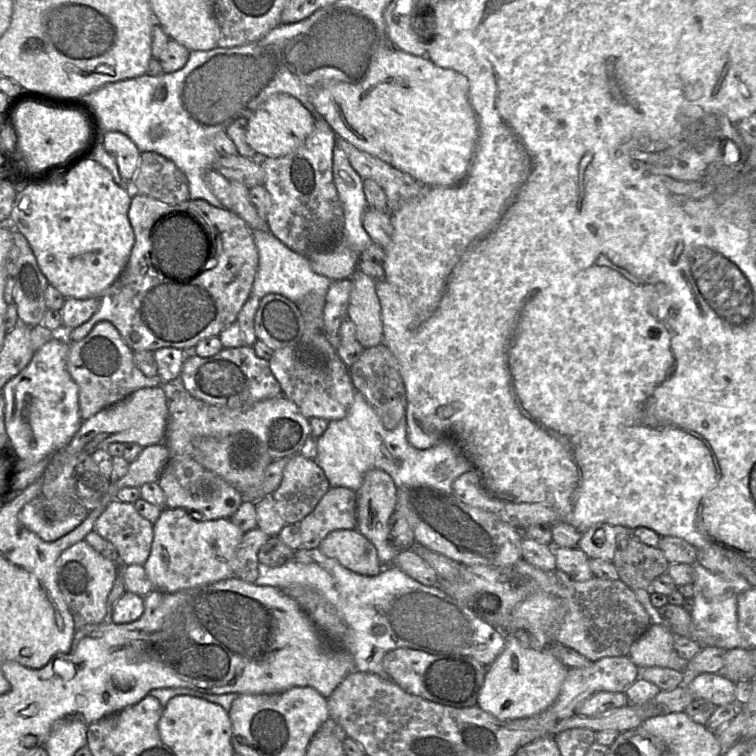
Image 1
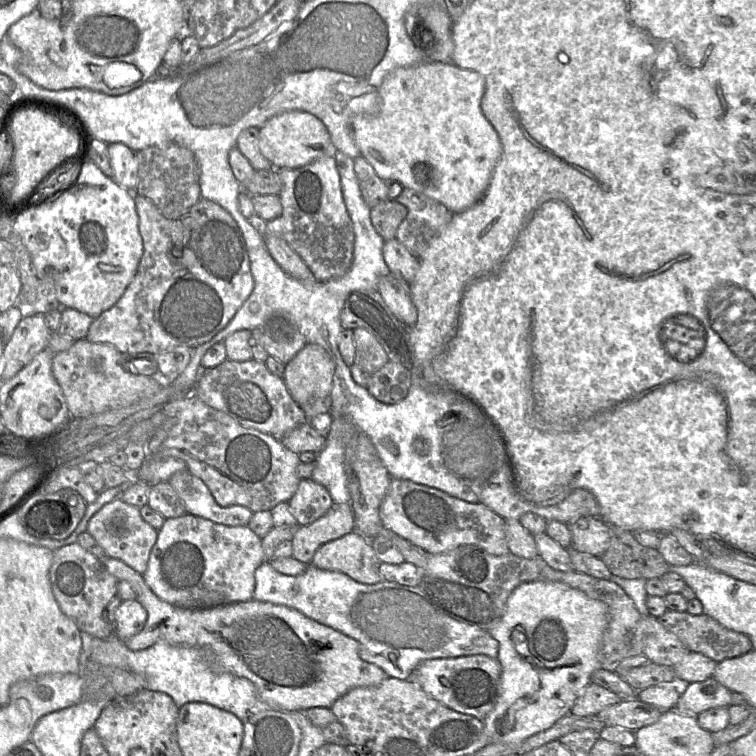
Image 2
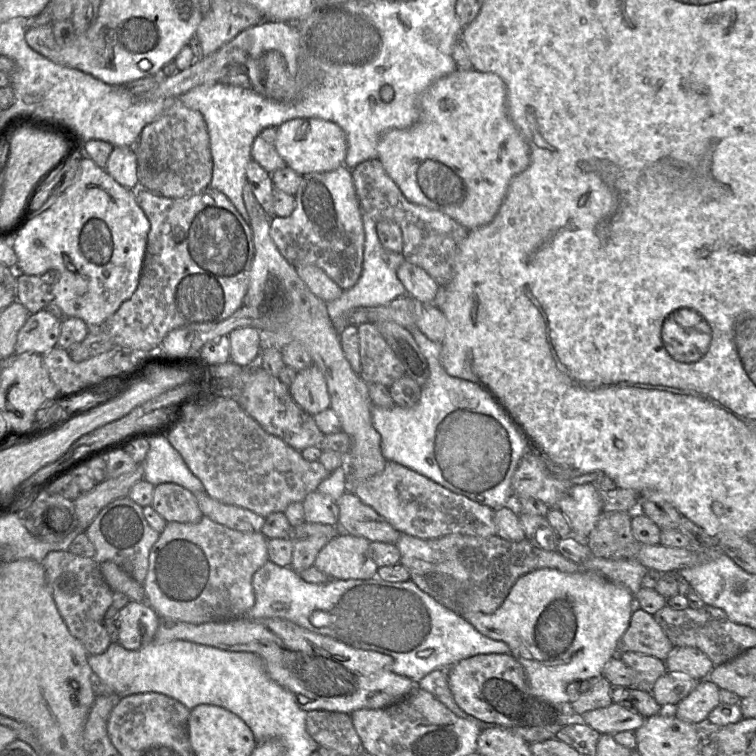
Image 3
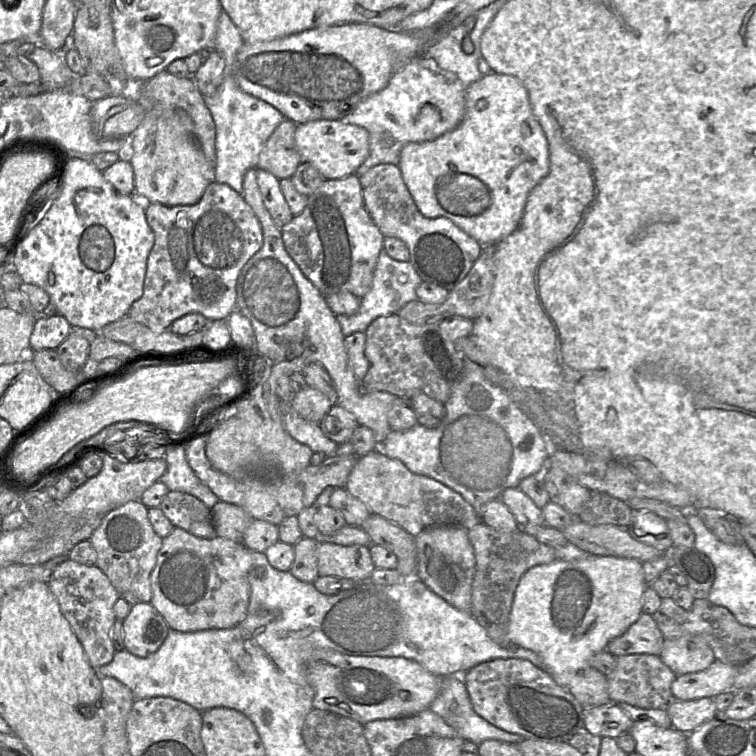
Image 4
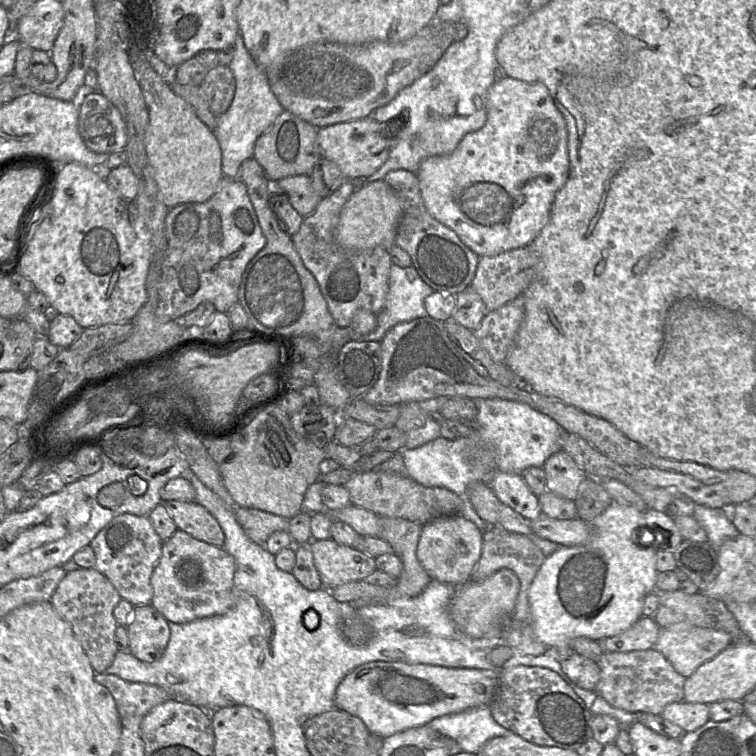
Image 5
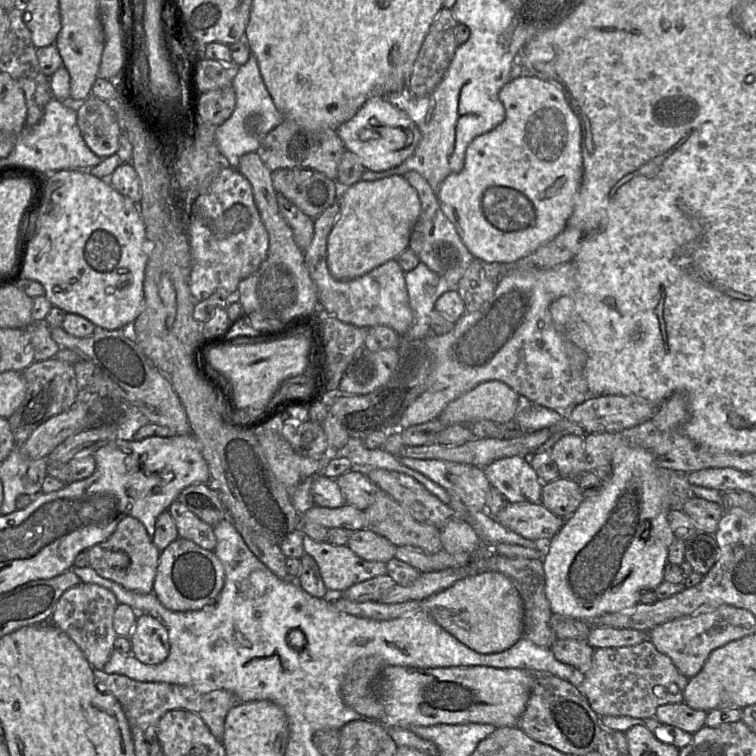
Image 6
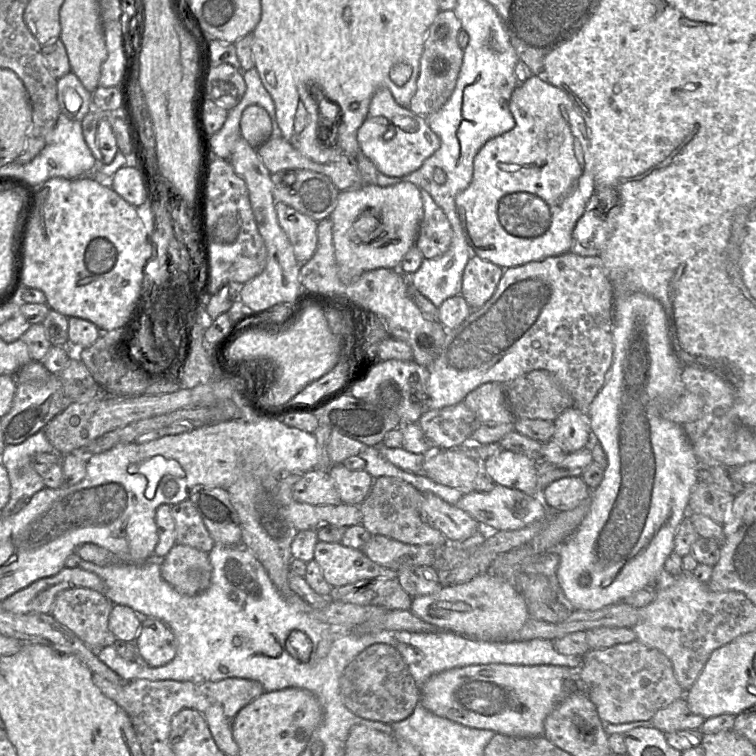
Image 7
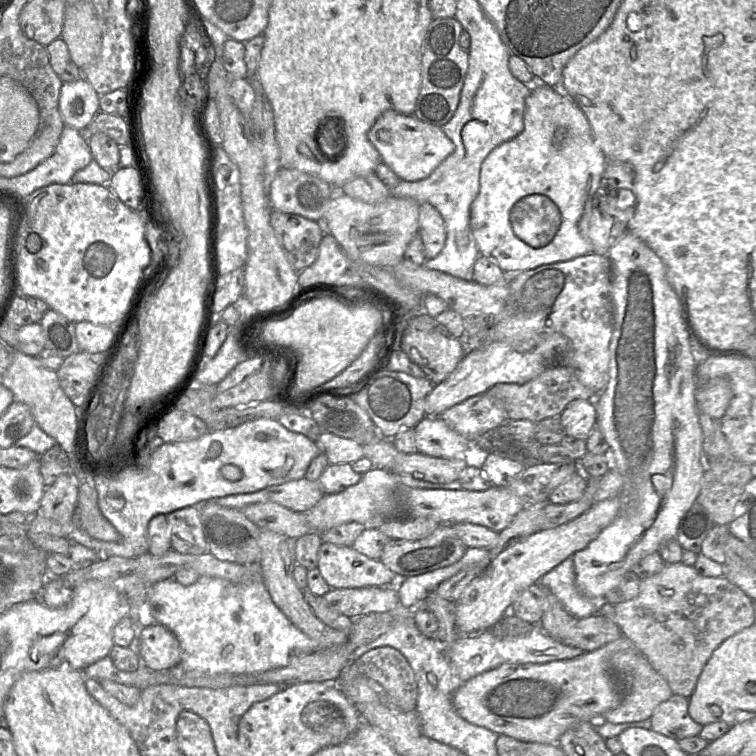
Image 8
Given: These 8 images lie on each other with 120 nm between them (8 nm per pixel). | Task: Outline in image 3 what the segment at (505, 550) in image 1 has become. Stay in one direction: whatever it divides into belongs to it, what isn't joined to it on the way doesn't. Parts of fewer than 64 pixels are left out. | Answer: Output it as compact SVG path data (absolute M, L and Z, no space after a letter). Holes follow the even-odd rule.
M393 461L382 472L361 480L350 480L349 492L384 517L400 533L422 539L449 534L479 537L496 535L494 509L442 487L431 479Z

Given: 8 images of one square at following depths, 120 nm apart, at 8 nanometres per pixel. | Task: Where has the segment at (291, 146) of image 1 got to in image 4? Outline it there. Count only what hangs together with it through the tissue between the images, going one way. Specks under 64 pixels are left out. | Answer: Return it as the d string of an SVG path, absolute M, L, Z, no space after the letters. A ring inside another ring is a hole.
M315 120L297 125L295 144L303 162L313 165L325 179L354 174L369 155L369 133L363 127L343 120Z

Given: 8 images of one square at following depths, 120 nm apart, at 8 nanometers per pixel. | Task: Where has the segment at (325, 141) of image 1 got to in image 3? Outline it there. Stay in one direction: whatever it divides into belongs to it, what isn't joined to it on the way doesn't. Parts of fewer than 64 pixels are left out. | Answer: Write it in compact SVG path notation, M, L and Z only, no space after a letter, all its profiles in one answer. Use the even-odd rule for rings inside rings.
M343 165L328 172L304 174L294 197L295 208L291 215L271 218L270 236L277 249L293 267L316 266L340 288L350 289L357 283L362 272L365 242L362 209L351 171Z

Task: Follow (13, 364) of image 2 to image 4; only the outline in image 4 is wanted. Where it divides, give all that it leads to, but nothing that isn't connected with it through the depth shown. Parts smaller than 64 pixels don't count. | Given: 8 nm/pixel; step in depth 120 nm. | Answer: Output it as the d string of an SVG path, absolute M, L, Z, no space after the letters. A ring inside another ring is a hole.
M57 314L51 317L38 315L30 336L30 349L32 351L56 350L73 329L62 315Z

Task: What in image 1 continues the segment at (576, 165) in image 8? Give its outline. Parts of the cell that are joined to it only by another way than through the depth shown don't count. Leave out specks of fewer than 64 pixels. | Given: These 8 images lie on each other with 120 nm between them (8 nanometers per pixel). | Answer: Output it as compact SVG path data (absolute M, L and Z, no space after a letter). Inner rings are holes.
M395 47L379 49L371 59L366 76L356 83L331 81L316 86L311 92L311 101L315 112L324 118L338 137L341 137L358 149L373 155L397 169L409 174L417 181L429 186L452 186L459 184L466 176L478 139L478 122L469 100L468 79L451 69L434 64L426 56L416 56Z

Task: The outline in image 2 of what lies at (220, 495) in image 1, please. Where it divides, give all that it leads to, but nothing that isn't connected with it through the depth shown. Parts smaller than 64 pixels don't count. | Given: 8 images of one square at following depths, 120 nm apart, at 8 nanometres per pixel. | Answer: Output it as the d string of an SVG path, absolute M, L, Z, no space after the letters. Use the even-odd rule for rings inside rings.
M188 468L168 481L182 500L187 513L227 526L247 526L253 512L241 505L219 505L206 484Z

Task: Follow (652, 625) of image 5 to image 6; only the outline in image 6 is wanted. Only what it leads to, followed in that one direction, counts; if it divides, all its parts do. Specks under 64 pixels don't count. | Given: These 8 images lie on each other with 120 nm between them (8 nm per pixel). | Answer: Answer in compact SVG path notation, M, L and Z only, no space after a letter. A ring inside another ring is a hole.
M592 627L587 643L593 648L627 647L640 644L648 638L647 633L629 628Z

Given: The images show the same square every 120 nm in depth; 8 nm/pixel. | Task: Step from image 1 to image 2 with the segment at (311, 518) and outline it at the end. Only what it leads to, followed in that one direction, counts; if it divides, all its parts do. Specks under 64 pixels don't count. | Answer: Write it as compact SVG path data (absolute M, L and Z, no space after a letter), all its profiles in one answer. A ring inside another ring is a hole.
M334 503L319 519L298 527L292 539L293 557L310 564L322 545L354 530L355 519L351 504Z

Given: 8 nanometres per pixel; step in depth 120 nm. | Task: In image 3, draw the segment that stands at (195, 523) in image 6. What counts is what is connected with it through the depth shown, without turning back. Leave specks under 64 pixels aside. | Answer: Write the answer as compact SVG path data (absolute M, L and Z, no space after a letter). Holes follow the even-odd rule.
M175 483L157 485L150 506L167 522L196 523L203 517L194 494Z

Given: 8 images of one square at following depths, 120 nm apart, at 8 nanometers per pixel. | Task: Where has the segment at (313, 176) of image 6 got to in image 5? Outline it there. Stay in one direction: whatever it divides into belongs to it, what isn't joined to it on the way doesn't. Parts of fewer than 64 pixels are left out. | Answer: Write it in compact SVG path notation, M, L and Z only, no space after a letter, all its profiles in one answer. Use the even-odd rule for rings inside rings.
M295 175L277 181L277 186L288 196L293 208L303 217L313 213L322 197L311 185L308 175Z

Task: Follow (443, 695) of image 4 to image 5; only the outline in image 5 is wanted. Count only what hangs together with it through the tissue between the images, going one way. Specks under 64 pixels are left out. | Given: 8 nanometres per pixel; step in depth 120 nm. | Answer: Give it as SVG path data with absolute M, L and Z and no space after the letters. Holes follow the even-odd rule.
M488 706L443 715L427 725L442 736L455 740L468 753L479 753L489 739L513 733L493 718Z

